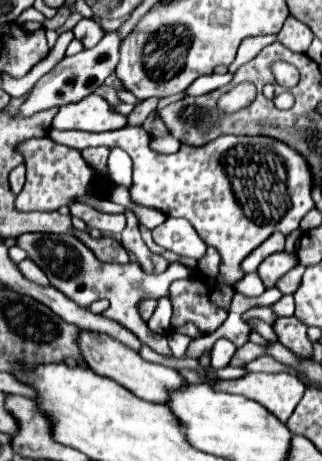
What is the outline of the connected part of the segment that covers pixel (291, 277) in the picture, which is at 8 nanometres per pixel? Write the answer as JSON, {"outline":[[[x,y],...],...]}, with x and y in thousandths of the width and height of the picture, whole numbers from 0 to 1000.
{"outline":[[[919,575],[919,579],[913,579],[913,584],[901,584],[882,601],[870,601],[870,605],[863,605],[857,623],[863,623],[882,640],[913,636],[913,631],[925,627],[925,618],[932,618],[932,601],[938,601],[938,592],[944,592],[944,579],[938,579],[938,575]]]}

